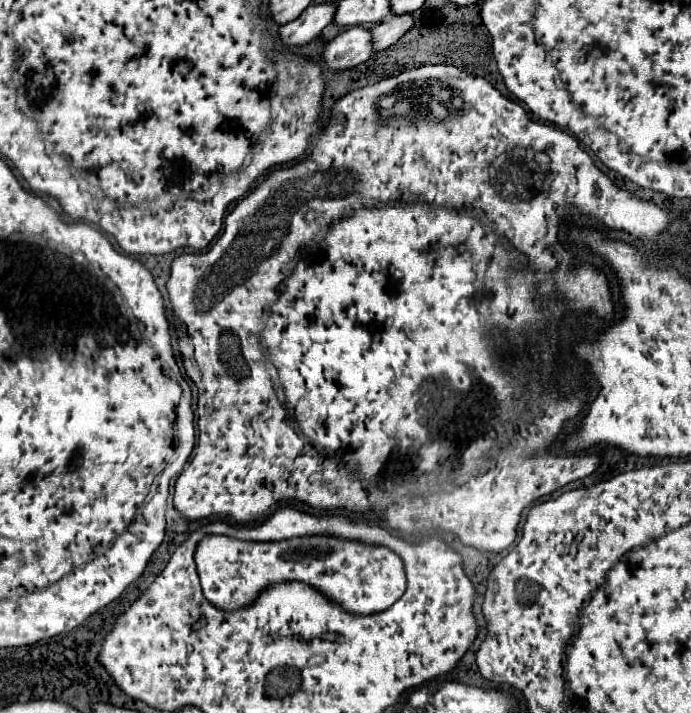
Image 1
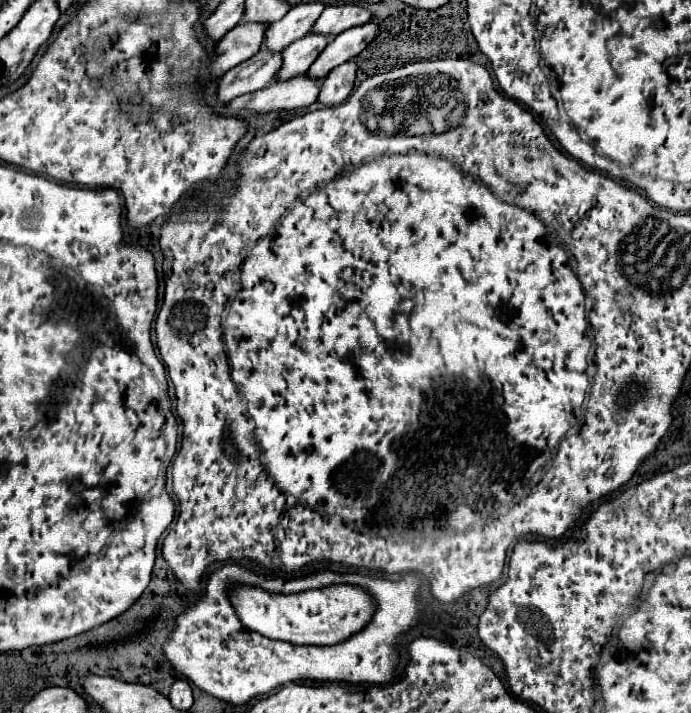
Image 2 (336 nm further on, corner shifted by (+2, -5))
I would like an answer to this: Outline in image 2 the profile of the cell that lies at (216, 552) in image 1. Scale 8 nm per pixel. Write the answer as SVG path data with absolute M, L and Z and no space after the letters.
M232 585L228 589L228 599L248 631L256 631L264 637L286 641L292 645L336 645L362 631L374 611L374 597L358 585L328 585L322 589L310 589L292 595L270 593L260 587Z

